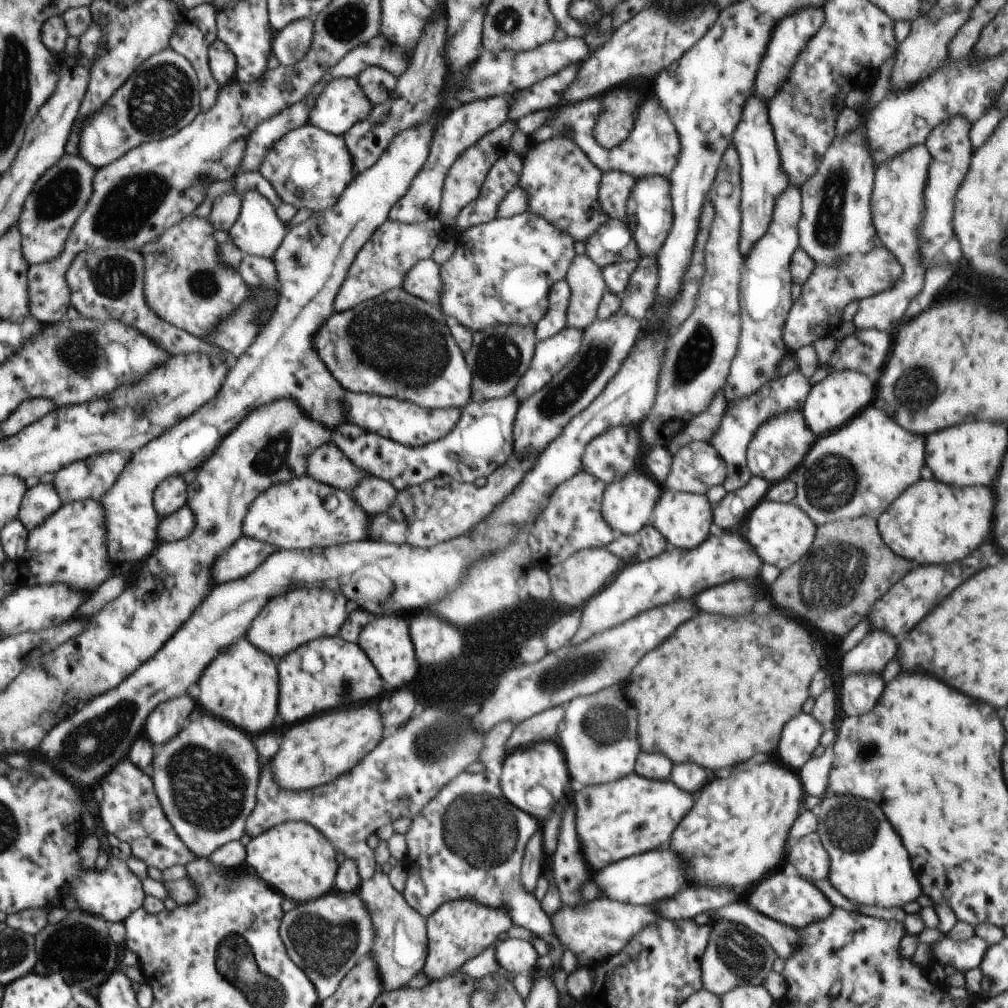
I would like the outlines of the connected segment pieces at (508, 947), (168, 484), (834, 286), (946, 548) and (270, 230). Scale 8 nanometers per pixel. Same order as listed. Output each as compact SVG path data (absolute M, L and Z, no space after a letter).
M502 937L496 946L496 962L510 974L533 976L539 956L532 942L526 939Z
M178 474L168 476L156 487L154 504L156 512L159 512L160 516L170 516L173 512L180 510L182 506L187 505L187 484L182 477Z
M860 124L856 130L832 139L832 144L822 157L816 174L801 188L799 247L814 259L816 266L801 286L801 294L793 301L784 325L784 344L792 354L804 346L810 346L819 338L832 336L839 323L843 321L842 312L850 302L859 302L880 294L892 288L892 284L902 276L902 265L881 243L871 216L871 194L876 169L866 140L866 125Z
M918 480L877 518L877 526L882 540L904 560L939 565L962 560L976 550L990 536L992 514L994 494L986 486L956 488L936 480Z
M246 192L238 222L230 228L229 239L243 254L273 258L286 236L285 222L278 218L275 207L258 192Z

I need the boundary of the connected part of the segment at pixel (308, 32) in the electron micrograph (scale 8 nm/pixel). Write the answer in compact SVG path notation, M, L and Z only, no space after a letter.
M313 19L295 20L273 34L272 53L282 66L291 66L306 56L313 41Z

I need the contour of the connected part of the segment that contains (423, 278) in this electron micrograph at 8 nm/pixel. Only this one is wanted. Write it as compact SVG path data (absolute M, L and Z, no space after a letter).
M431 258L414 264L414 268L404 276L402 288L412 296L440 308L440 292L442 292L440 265Z

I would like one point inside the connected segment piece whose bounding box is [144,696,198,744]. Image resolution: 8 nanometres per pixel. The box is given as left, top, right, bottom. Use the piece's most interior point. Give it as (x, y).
(168, 718)

